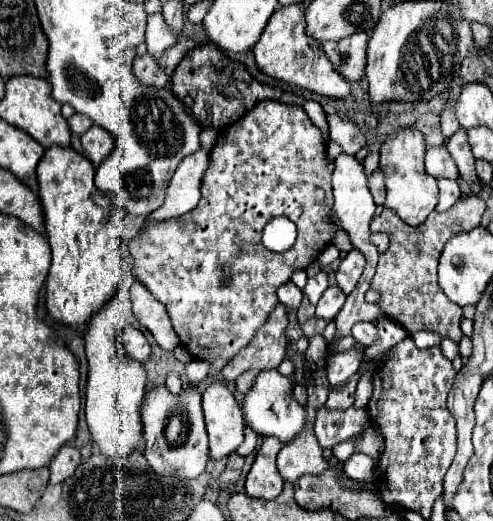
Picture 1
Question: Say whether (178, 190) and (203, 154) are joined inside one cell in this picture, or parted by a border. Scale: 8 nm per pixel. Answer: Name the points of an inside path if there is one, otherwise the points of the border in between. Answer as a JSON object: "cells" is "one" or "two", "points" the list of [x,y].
{"cells":"one","points":[[180,192]]}

